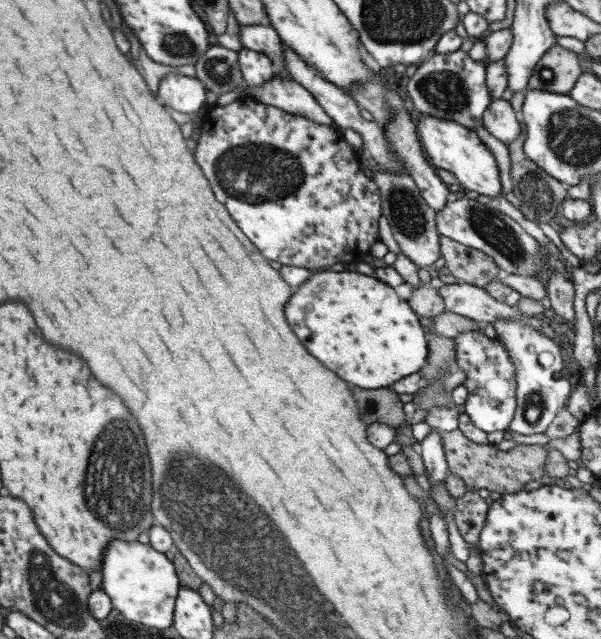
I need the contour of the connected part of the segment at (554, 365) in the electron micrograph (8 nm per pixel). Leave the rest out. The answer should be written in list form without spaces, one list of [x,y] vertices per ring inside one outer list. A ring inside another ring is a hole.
[[[510,320],[492,322],[495,337],[503,345],[515,367],[515,412],[508,430],[520,435],[543,433],[554,416],[562,410],[570,395],[570,383],[562,371],[560,350],[549,334],[543,334],[525,323]]]

